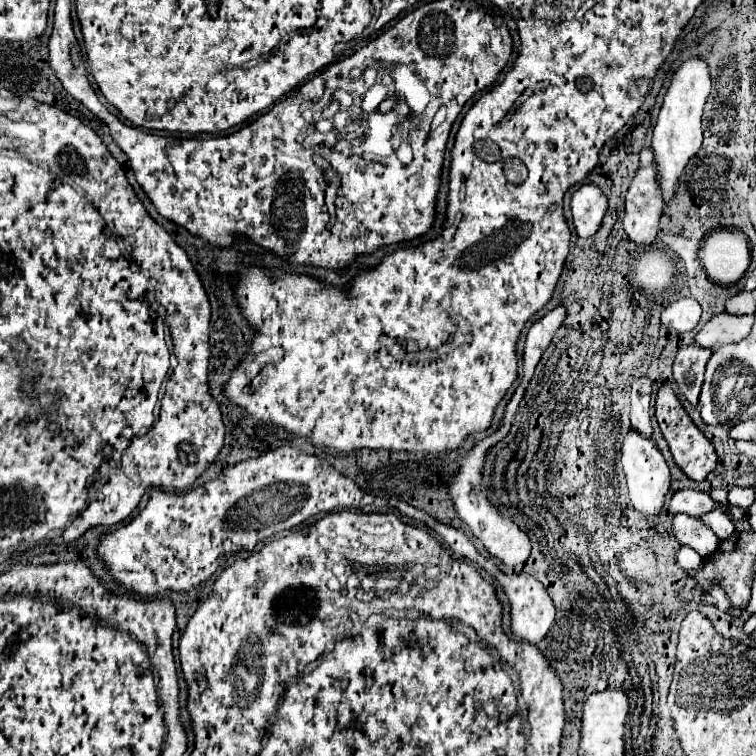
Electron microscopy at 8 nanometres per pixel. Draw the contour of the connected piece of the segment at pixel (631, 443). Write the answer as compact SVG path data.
M629 429L623 439L623 447L621 447L621 465L623 465L625 477L627 477L629 499L631 499L633 507L645 515L657 515L661 511L665 495L669 491L671 475L669 475L669 467L667 467L663 455L657 449L657 445L653 443L653 439L641 437L641 433L637 433L635 429Z

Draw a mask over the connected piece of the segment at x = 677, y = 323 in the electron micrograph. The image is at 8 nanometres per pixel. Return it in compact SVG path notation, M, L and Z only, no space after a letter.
M683 297L671 303L661 313L661 323L679 333L685 333L685 331L691 331L699 323L699 317L701 317L701 305L695 299Z

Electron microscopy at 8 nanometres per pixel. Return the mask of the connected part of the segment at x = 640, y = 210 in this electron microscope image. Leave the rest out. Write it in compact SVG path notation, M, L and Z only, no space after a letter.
M657 161L647 167L639 167L625 199L623 227L631 241L649 245L659 231L659 217L665 203L661 201L661 189L657 189Z

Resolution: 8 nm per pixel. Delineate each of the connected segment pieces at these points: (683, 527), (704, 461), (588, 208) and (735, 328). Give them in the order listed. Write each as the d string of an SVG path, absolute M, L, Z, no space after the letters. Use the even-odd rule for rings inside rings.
M675 515L671 533L681 545L693 547L701 557L707 557L717 549L717 535L699 519L693 519L689 515Z
M663 385L657 391L657 403L655 403L655 417L659 421L661 433L665 437L665 441L669 443L671 455L677 463L677 467L693 481L703 481L707 477L707 473L711 473L717 465L717 453L711 445L711 441L695 427L695 423L689 419L689 415L685 413L683 405L679 403L677 395L673 393L673 389L669 385Z
M593 183L581 185L571 195L571 217L579 237L591 237L597 233L607 209L607 197Z
M719 313L703 325L703 329L695 337L695 343L701 347L717 349L721 345L741 341L751 331L751 327L753 327L753 315Z

